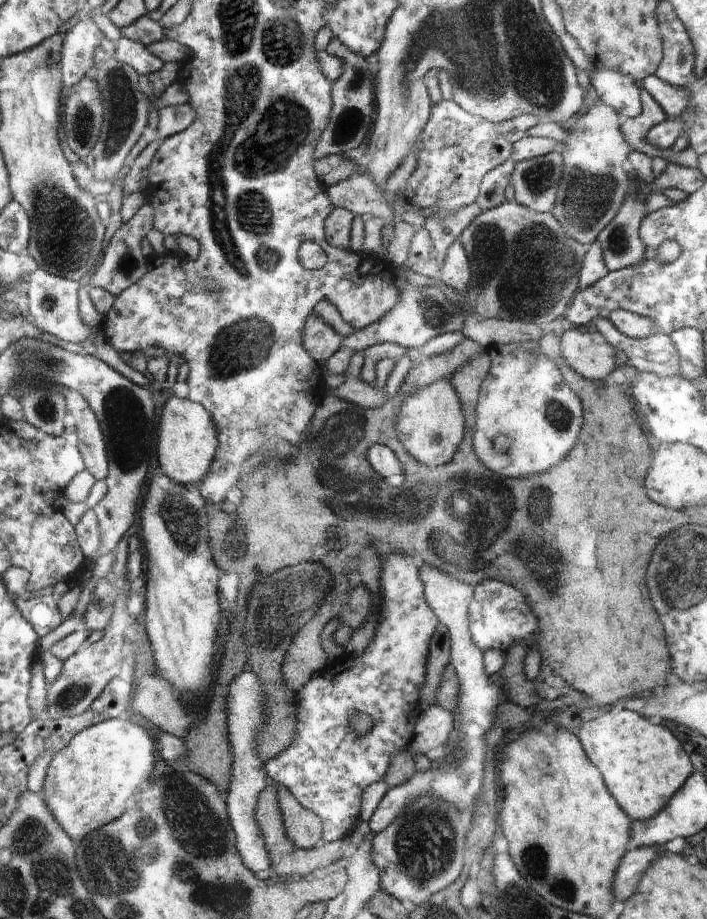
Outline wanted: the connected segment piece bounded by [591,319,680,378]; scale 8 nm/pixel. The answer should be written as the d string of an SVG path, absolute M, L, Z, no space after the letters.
M594 319L591 325L598 329L598 332L623 355L623 361L634 367L637 371L654 373L662 378L680 375L679 354L670 335L656 332L646 338L635 339L621 333L609 319Z

